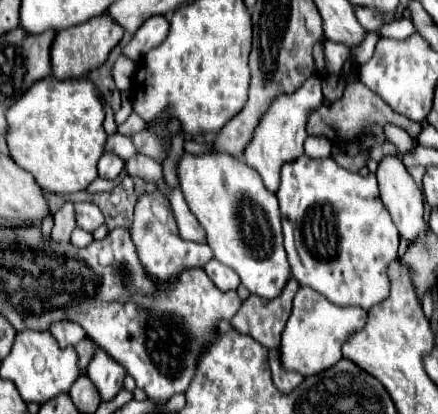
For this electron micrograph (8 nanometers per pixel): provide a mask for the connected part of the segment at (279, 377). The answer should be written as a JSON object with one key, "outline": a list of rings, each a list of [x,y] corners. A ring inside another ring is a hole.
{"outline":[[[279,349],[269,351],[269,367],[271,367],[271,373],[273,373],[275,387],[283,393],[293,391],[303,381],[303,375],[299,375],[297,371],[283,371],[283,367],[279,363]]]}

